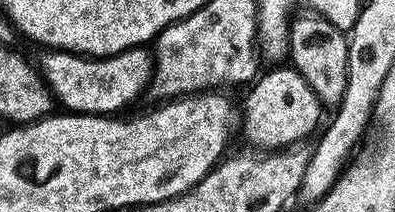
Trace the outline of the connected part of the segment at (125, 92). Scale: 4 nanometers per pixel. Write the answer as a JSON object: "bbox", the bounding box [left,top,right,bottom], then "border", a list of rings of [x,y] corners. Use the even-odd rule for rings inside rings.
{"bbox":[52,45,155,115],"border":[[[137,45],[122,53],[106,56],[79,55],[73,51],[52,49],[52,59],[60,59],[56,63],[56,79],[60,79],[60,87],[64,91],[72,91],[72,95],[57,95],[55,100],[67,110],[77,114],[114,115],[130,103],[134,102],[151,86],[155,56],[144,45]]]}

